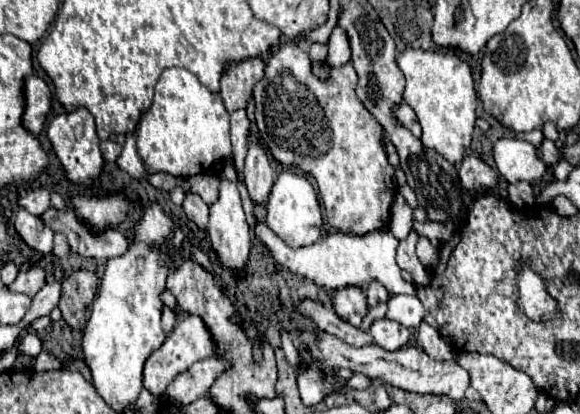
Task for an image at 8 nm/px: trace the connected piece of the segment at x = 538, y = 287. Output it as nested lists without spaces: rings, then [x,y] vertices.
[[[524,260],[520,262],[520,268],[518,268],[518,290],[520,290],[518,306],[528,318],[540,322],[540,320],[558,316],[556,302],[546,292],[542,278]]]

